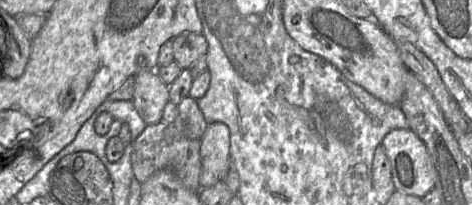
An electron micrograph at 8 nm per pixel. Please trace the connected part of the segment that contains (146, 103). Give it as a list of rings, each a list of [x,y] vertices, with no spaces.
[[[142,68],[133,77],[134,90],[132,102],[137,112],[147,125],[160,122],[163,109],[169,101],[169,86],[162,81],[157,71],[153,69]]]

